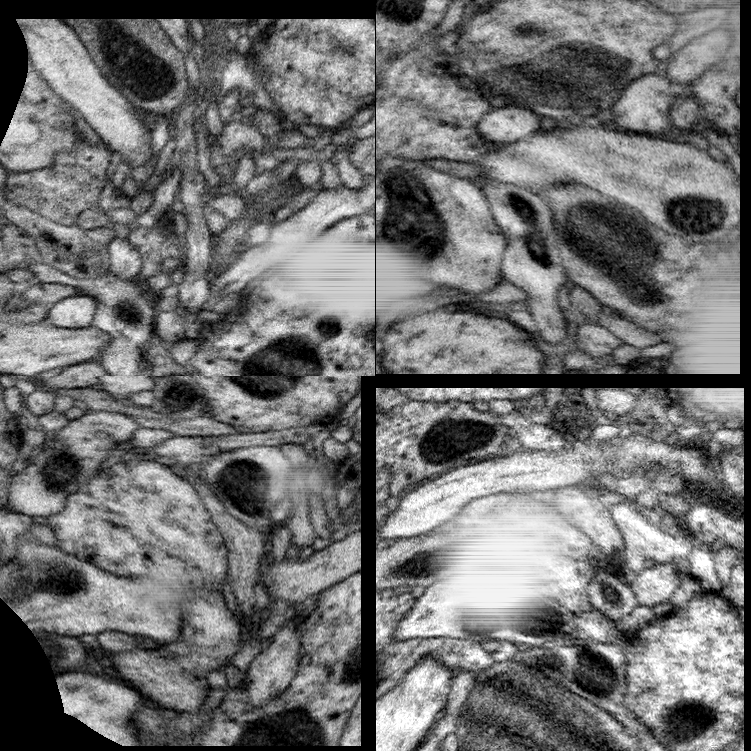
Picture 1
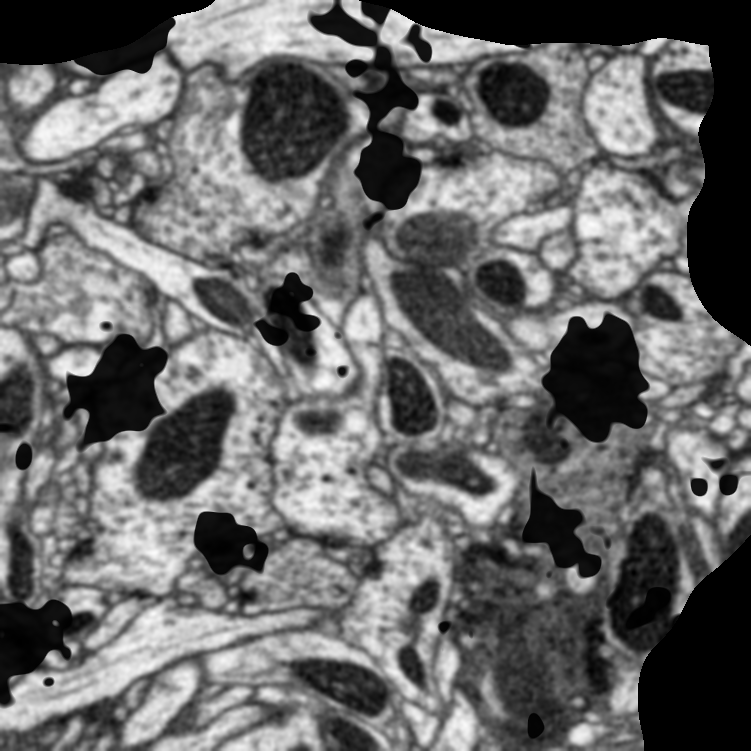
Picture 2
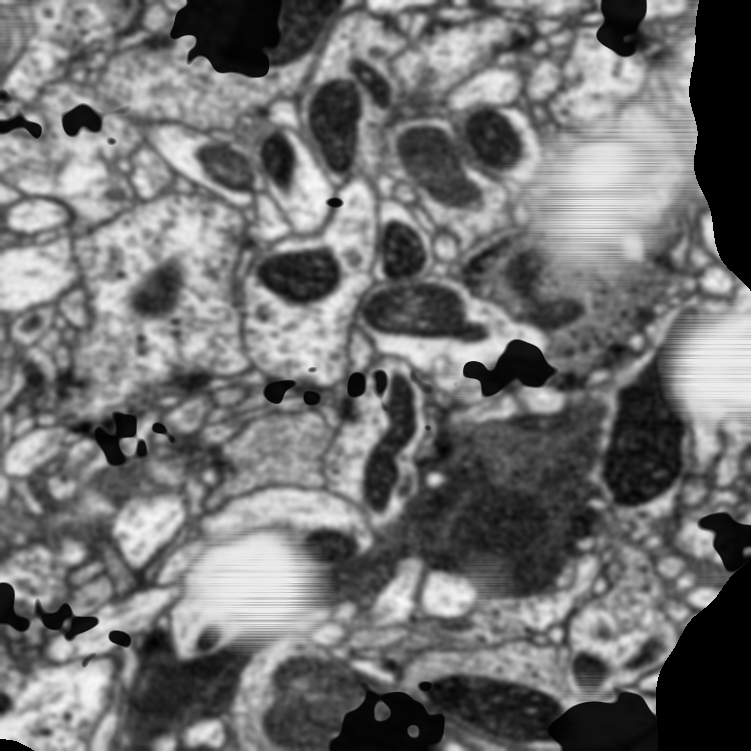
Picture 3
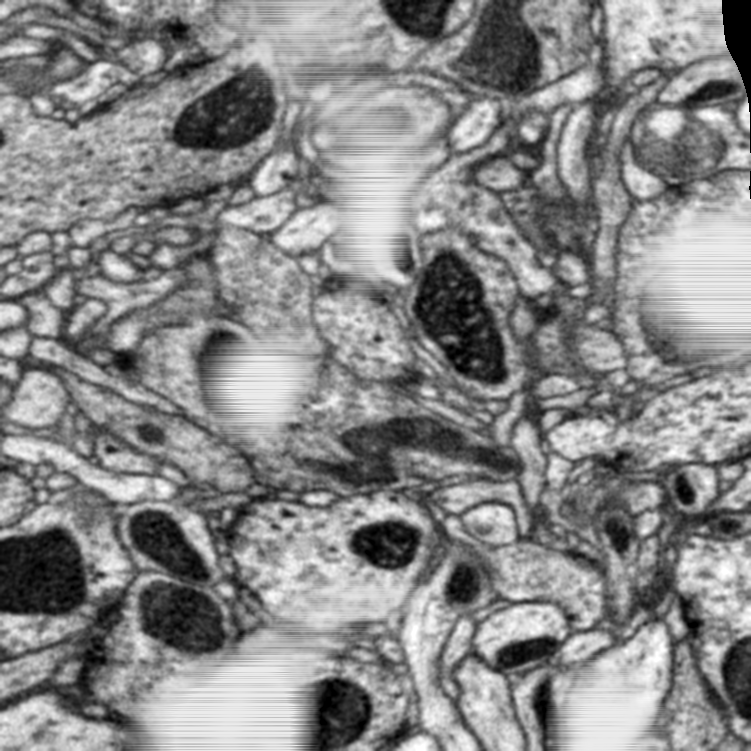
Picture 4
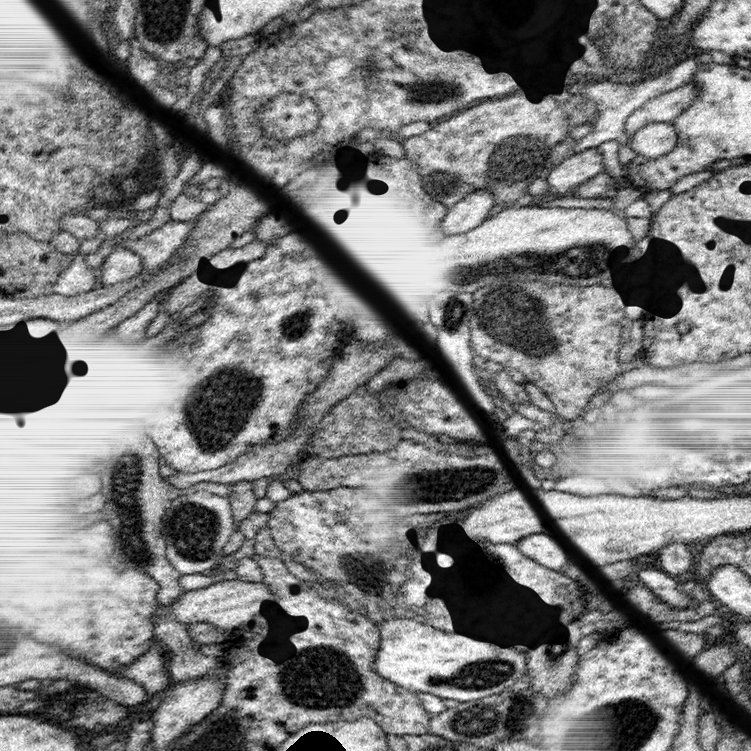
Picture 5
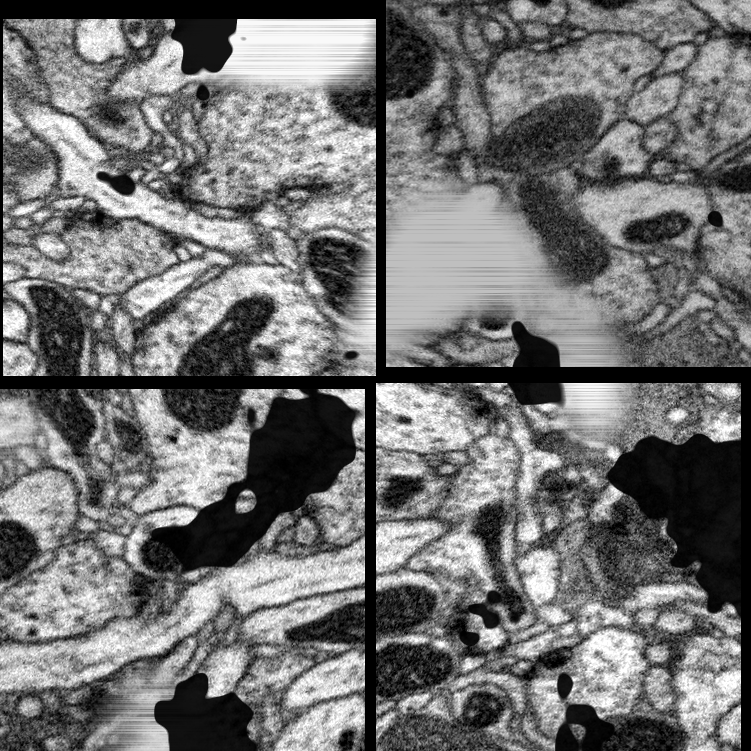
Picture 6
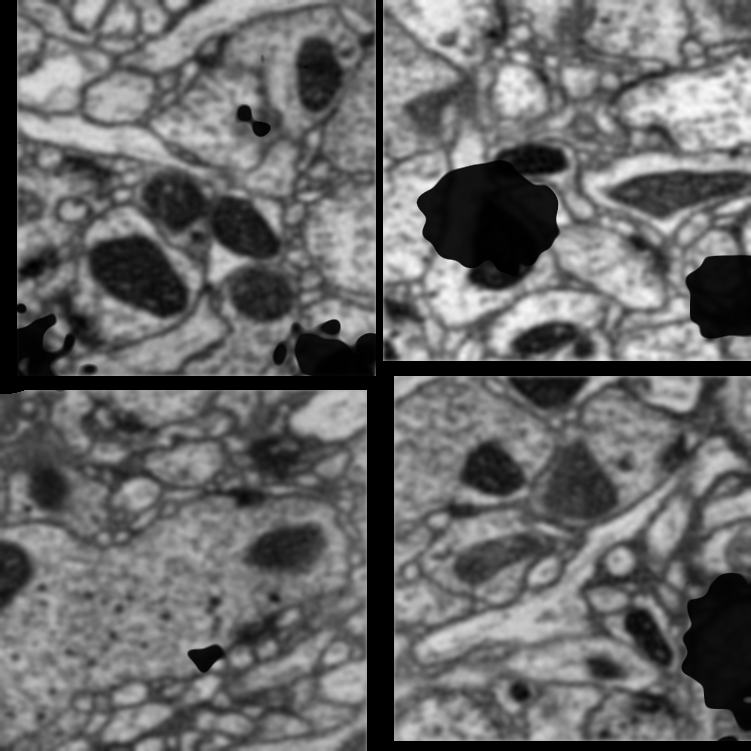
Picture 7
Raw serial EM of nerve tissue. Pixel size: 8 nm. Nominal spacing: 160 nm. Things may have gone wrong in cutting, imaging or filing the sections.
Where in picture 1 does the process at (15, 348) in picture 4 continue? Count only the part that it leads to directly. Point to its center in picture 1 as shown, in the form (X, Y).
(126, 262)

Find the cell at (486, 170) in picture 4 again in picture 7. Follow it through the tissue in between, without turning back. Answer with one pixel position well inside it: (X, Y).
(603, 598)

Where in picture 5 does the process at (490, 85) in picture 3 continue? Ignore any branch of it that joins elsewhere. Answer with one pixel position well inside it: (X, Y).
(668, 107)

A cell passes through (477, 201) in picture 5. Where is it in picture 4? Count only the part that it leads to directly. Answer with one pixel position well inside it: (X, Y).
(473, 127)

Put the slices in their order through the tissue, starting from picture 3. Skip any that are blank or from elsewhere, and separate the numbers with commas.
3, 2, 6, 1, 5, 7, 4

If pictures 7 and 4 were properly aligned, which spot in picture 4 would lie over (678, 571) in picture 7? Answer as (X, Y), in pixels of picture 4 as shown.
(591, 156)

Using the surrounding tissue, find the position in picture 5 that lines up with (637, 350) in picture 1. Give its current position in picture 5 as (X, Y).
(551, 403)

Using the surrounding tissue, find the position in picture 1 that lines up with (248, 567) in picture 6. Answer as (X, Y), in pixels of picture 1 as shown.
(313, 504)

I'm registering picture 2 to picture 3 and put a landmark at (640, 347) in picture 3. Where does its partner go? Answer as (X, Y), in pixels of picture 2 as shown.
(657, 470)

